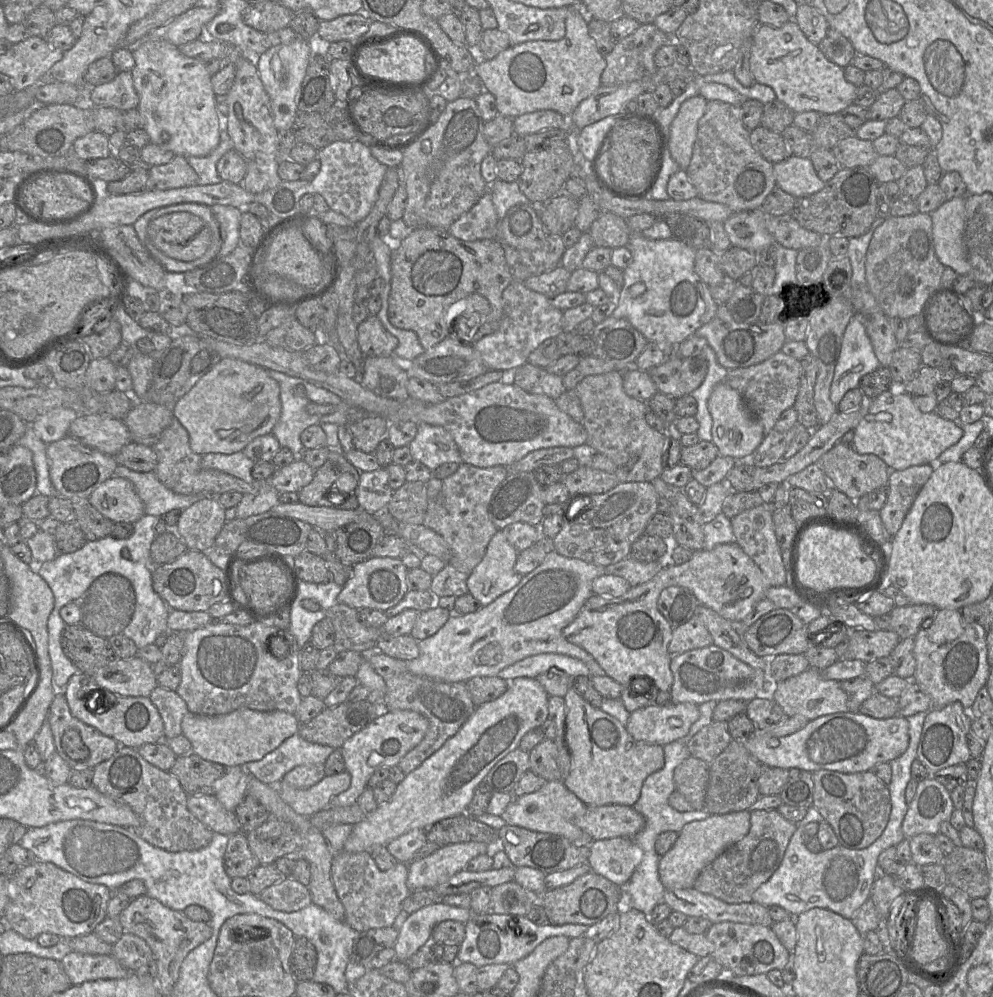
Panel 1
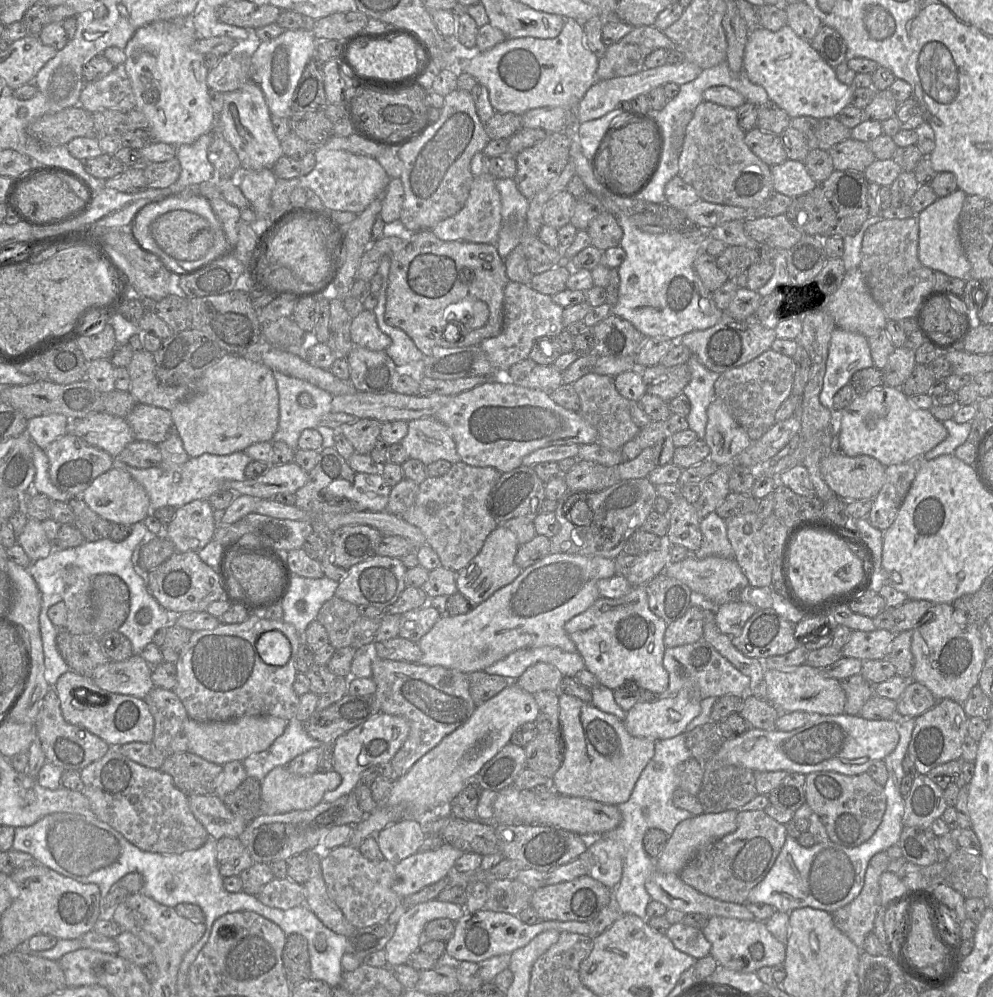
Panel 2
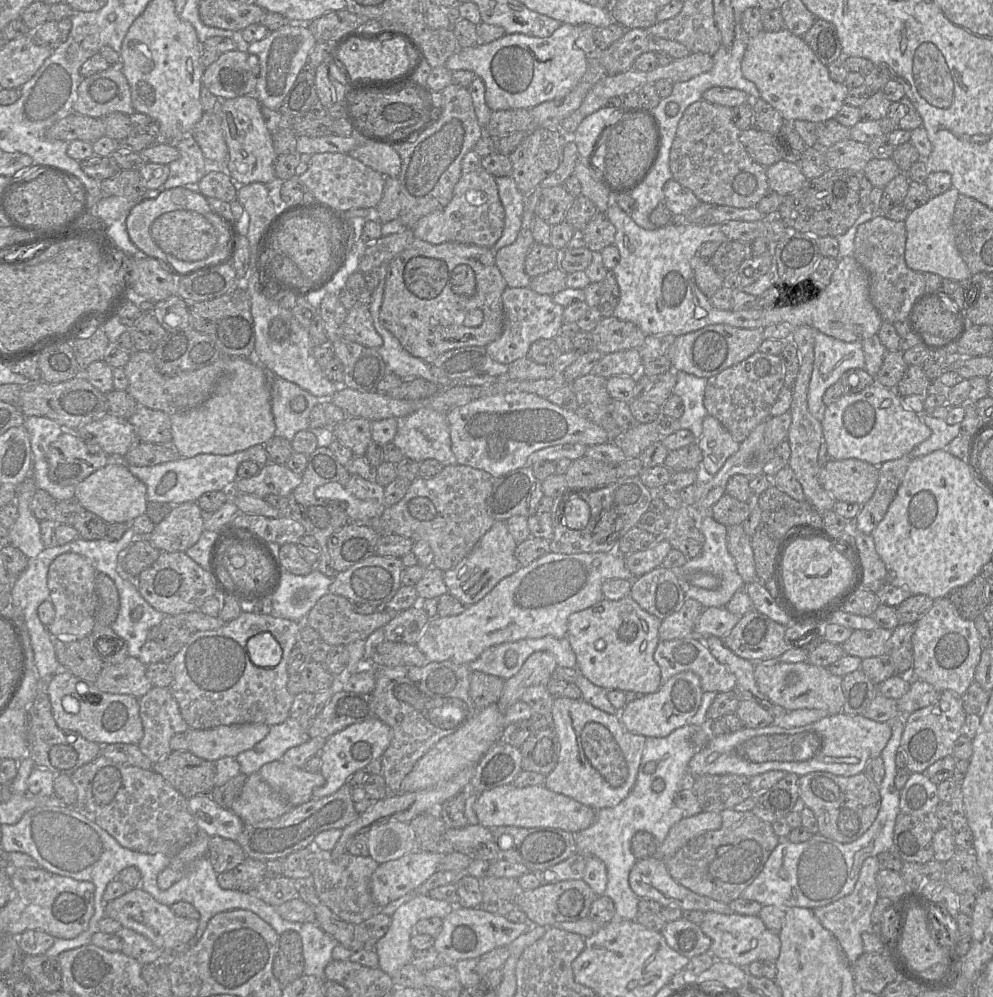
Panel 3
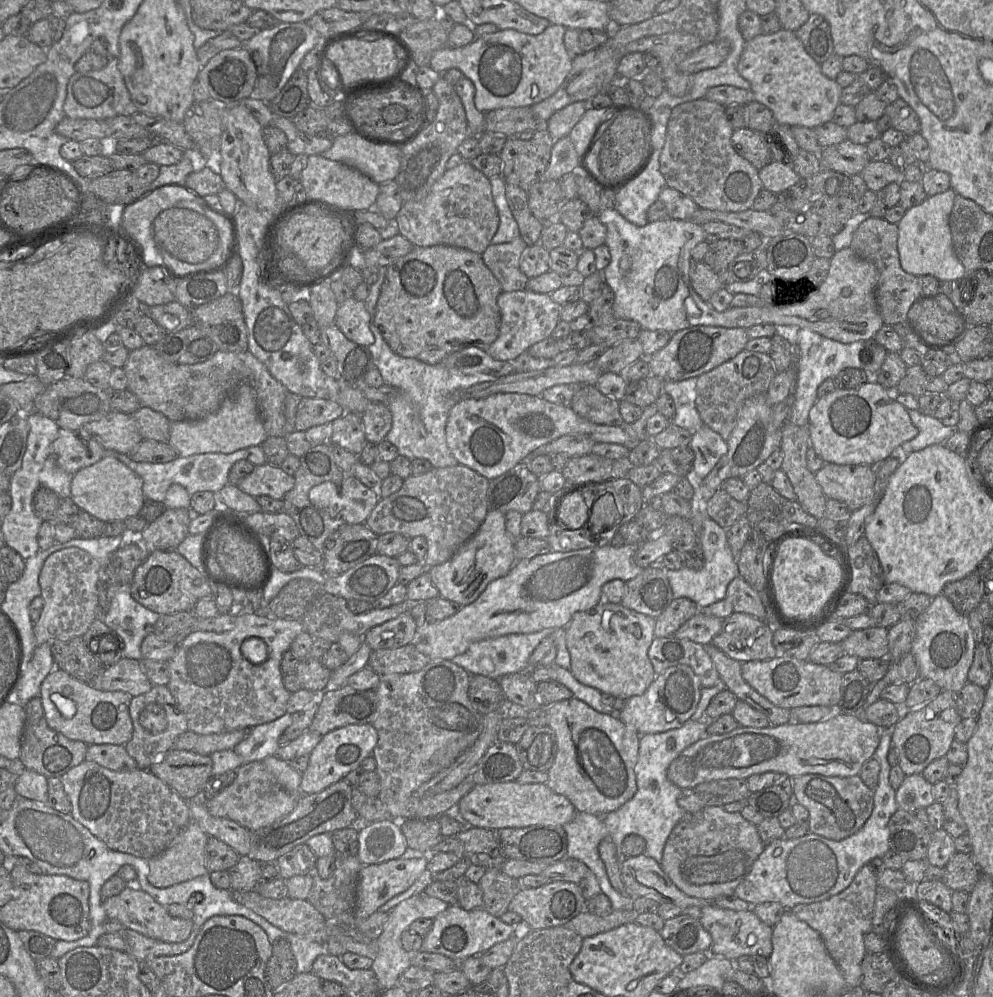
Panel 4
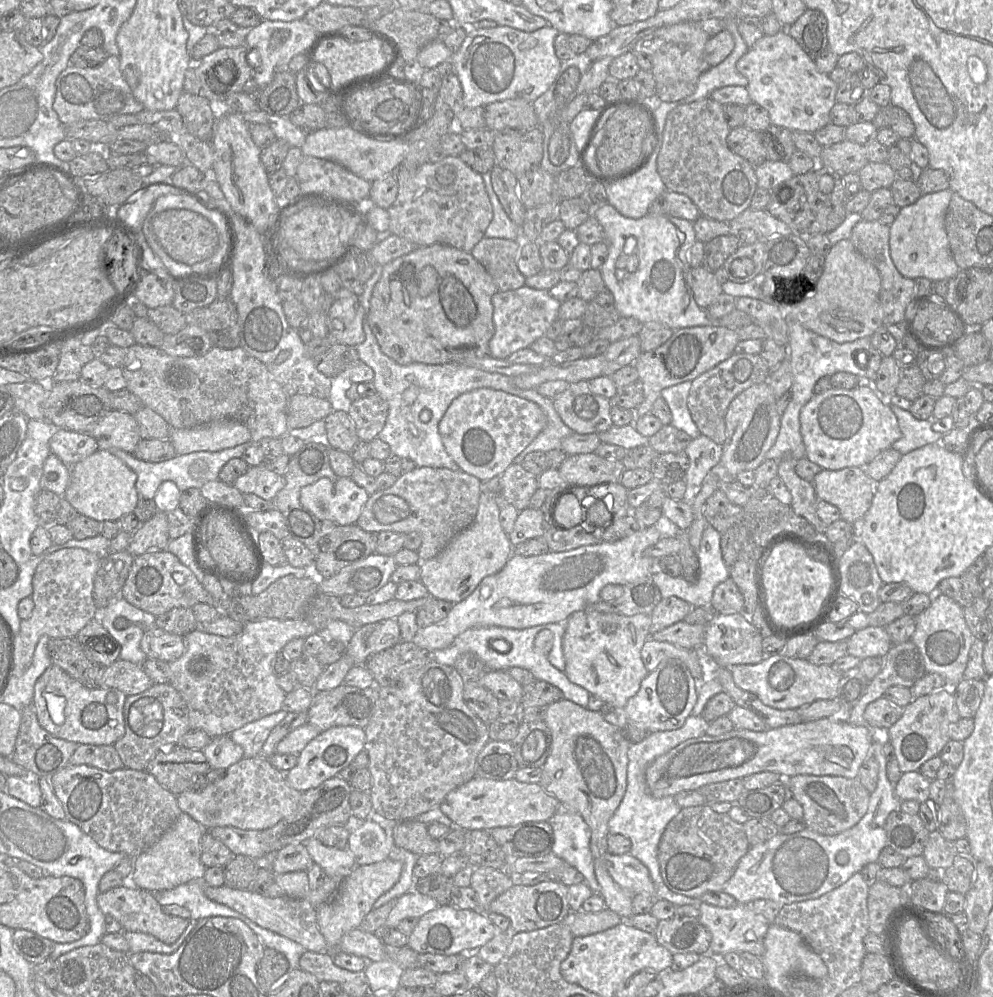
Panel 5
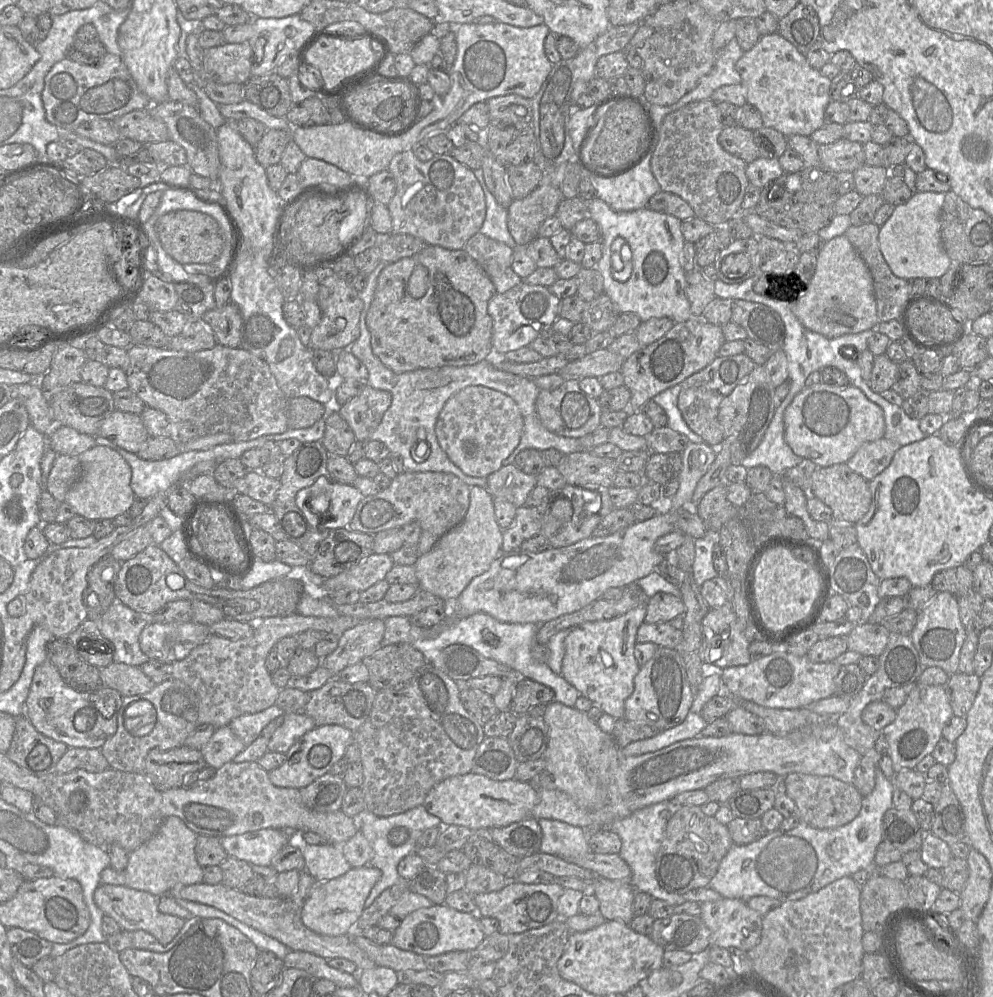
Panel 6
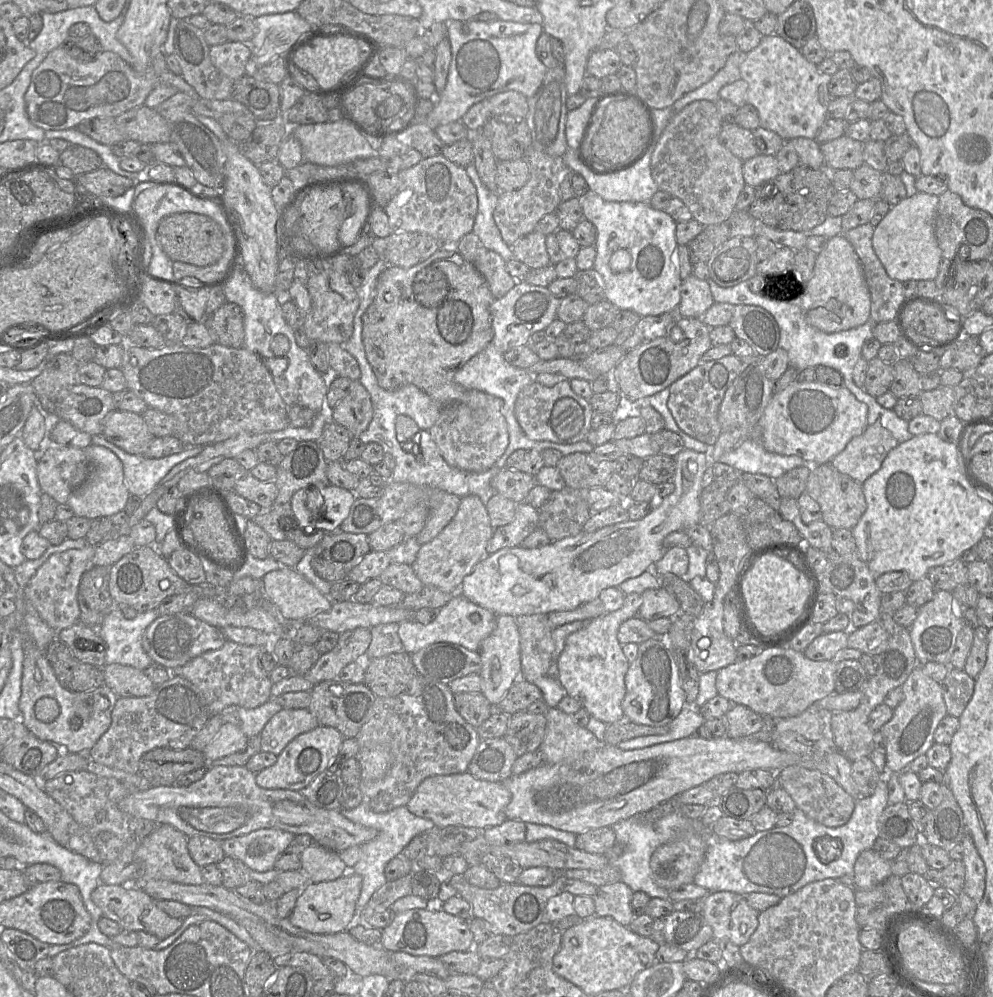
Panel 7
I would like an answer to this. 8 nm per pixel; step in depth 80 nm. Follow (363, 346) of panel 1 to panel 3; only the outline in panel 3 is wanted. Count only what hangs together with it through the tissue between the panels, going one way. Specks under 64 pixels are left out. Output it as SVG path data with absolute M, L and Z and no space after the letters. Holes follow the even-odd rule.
M357 304L347 312L343 323L343 337L369 348L379 348L383 344L377 333L368 306Z

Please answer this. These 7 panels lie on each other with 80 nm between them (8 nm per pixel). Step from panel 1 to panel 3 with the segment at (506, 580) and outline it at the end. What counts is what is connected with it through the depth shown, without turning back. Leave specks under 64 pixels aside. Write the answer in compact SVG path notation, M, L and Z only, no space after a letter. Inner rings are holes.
M495 521L471 552L455 567L444 571L448 593L467 605L486 596L502 579L513 574L520 566L515 551L516 540L509 533L505 521Z

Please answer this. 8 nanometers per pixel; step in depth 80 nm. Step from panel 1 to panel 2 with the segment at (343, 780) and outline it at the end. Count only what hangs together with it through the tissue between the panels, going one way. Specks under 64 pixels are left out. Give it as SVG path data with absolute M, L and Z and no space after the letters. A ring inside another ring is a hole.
M287 766L272 769L261 781L261 799L269 808L270 814L281 814L294 810L307 810L323 800L327 791L336 789L341 783L341 776L335 771L299 776L291 773Z

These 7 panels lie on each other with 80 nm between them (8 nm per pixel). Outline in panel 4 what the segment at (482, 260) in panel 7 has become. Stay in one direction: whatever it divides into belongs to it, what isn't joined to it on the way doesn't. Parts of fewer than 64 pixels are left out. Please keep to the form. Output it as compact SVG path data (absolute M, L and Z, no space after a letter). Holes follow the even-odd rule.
M517 236L507 243L491 243L481 254L485 265L500 282L503 292L527 289L530 278L520 269L520 260L527 246L524 239Z

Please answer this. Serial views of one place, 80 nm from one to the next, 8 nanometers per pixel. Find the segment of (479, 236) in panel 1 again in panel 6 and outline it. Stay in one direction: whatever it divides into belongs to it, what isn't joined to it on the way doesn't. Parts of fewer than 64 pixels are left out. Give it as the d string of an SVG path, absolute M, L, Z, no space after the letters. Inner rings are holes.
M412 149L397 153L392 158L388 170L396 182L396 193L387 206L392 218L392 233L410 234L427 245L461 250L469 238L479 232L486 216L486 202L483 189L472 169L451 155L435 155L428 161L421 161Z

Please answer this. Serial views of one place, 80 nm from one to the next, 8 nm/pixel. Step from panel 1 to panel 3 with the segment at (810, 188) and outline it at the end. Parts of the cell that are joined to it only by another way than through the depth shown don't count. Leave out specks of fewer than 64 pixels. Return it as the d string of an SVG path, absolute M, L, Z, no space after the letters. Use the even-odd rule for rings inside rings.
M779 160L766 169L770 191L788 196L804 187L808 179L802 174L798 163Z

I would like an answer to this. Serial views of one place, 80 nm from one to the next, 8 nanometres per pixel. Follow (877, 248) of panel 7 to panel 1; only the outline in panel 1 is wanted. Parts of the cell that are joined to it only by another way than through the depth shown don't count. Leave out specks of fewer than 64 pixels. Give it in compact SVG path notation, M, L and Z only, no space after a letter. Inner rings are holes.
M965 197L946 200L929 214L937 258L958 275L968 275L970 263L964 246Z

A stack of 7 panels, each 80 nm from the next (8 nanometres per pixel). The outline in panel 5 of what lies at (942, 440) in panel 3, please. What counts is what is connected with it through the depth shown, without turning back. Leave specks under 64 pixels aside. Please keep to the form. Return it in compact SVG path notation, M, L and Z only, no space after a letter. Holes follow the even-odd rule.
M876 391L883 403L890 406L896 415L901 437L892 447L902 455L930 443L941 443L944 434L932 429L931 420L916 419L909 410L902 409L890 403L890 395Z

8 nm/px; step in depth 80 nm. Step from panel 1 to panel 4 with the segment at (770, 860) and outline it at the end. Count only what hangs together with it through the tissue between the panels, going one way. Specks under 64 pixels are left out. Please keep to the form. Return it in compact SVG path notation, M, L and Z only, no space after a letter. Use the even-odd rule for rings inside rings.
M720 806L703 807L699 813L686 814L672 829L663 849L661 867L679 890L688 896L713 901L719 896L733 895L754 862L765 848L757 826L739 812L727 812Z

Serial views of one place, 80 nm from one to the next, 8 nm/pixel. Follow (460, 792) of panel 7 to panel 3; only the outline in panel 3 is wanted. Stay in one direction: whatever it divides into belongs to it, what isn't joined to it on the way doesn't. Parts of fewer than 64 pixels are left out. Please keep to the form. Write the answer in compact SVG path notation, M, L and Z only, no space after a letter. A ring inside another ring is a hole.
M513 783L499 786L490 790L479 792L473 800L473 809L477 816L478 824L490 829L499 826L514 826L522 828L556 828L571 833L587 829L596 818L596 810L581 804L570 797L556 793L545 785L517 787Z

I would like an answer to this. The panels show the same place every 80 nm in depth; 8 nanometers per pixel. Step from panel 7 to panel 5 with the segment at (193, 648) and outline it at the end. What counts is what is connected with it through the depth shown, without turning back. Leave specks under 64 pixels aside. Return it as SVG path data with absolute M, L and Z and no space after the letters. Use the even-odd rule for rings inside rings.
M154 626L144 633L141 639L141 649L148 659L158 659L170 663L183 655L185 637Z

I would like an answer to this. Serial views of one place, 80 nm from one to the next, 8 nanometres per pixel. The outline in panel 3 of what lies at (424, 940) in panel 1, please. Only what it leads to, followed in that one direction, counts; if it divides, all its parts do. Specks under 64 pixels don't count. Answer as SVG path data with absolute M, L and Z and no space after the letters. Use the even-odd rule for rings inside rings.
M429 895L417 896L400 906L391 917L391 925L388 932L377 942L375 951L379 957L379 968L393 976L397 971L410 964L415 951L411 945L411 937L414 934L414 926L418 921L425 918L445 918L453 909L451 903L432 898Z

